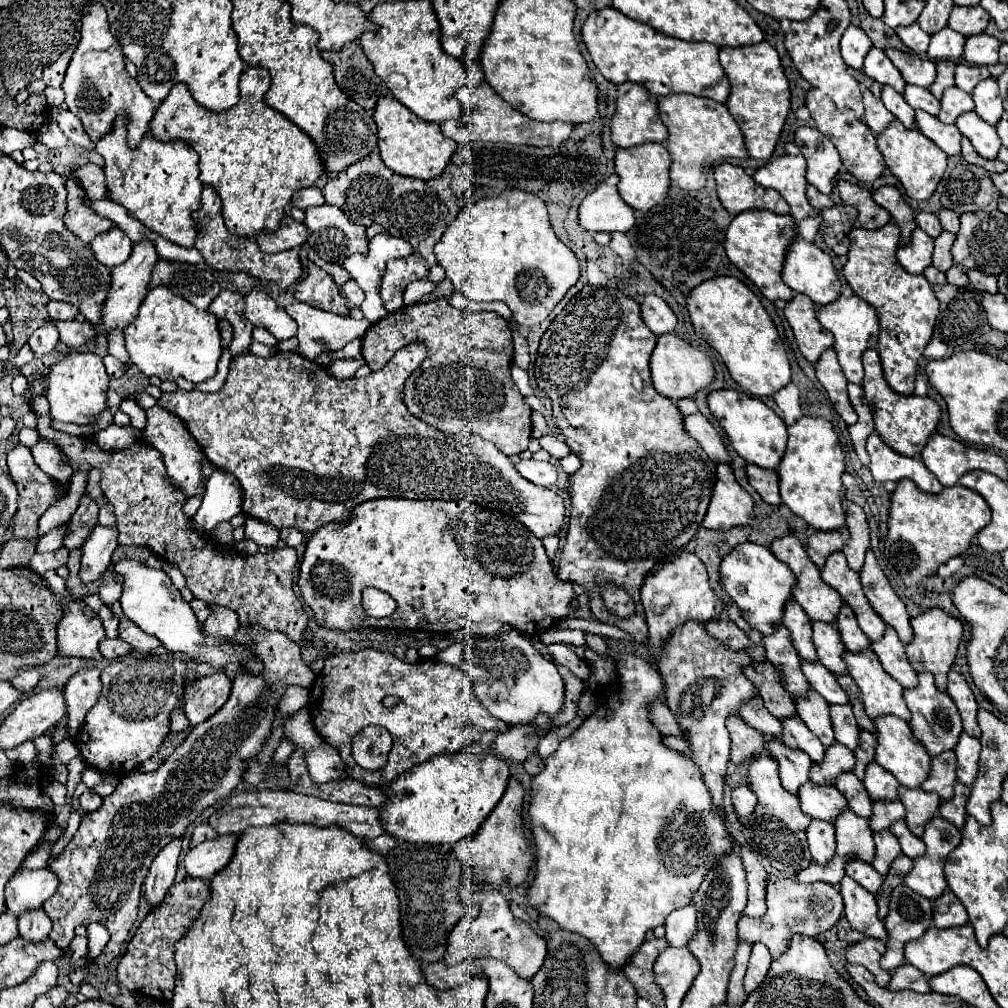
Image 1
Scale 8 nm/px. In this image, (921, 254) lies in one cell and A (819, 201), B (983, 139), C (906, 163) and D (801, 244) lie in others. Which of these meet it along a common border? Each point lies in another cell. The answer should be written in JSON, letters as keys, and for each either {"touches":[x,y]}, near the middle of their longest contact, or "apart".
{"A":"apart","B":"apart","C":"apart","D":"apart"}

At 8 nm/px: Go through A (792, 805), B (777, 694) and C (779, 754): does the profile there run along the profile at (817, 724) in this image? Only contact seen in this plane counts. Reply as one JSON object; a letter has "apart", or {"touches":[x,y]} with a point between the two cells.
{"A":"apart","B":{"touches":[794,705]},"C":"apart"}

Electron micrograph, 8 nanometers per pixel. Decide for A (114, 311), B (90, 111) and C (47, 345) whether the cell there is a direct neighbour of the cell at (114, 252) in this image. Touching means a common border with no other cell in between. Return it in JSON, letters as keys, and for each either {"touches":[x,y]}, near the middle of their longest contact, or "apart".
{"A":{"touches":[124,260]},"B":"apart","C":"apart"}

